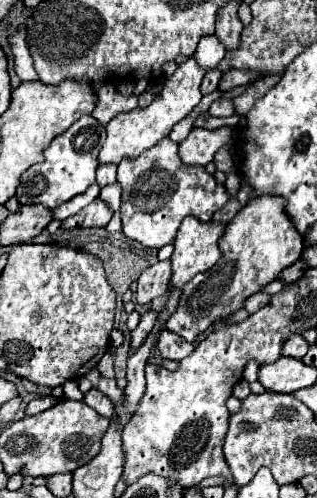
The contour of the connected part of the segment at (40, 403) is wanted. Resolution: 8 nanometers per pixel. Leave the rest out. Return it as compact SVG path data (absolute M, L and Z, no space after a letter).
M53 396L35 398L35 400L31 400L31 402L27 404L27 408L25 408L25 416L35 416L35 414L39 414L39 412L43 412L43 410L47 410L47 408L51 408L51 406L55 406L57 402L59 402L59 400L53 398Z

